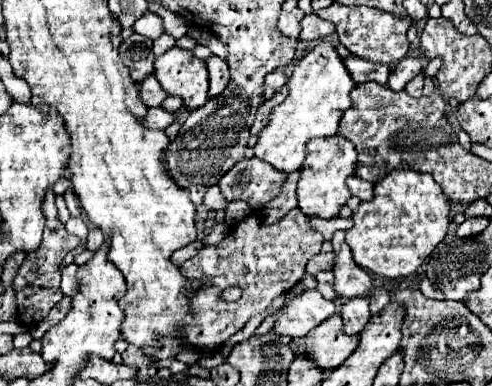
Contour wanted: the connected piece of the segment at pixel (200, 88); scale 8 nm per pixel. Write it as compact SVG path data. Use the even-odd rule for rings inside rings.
M175 45L169 51L165 51L163 55L159 55L155 59L155 77L169 95L181 97L189 109L197 109L209 99L209 95L207 95L207 91L209 91L207 65L205 65L205 61L197 59L191 49L181 49Z

